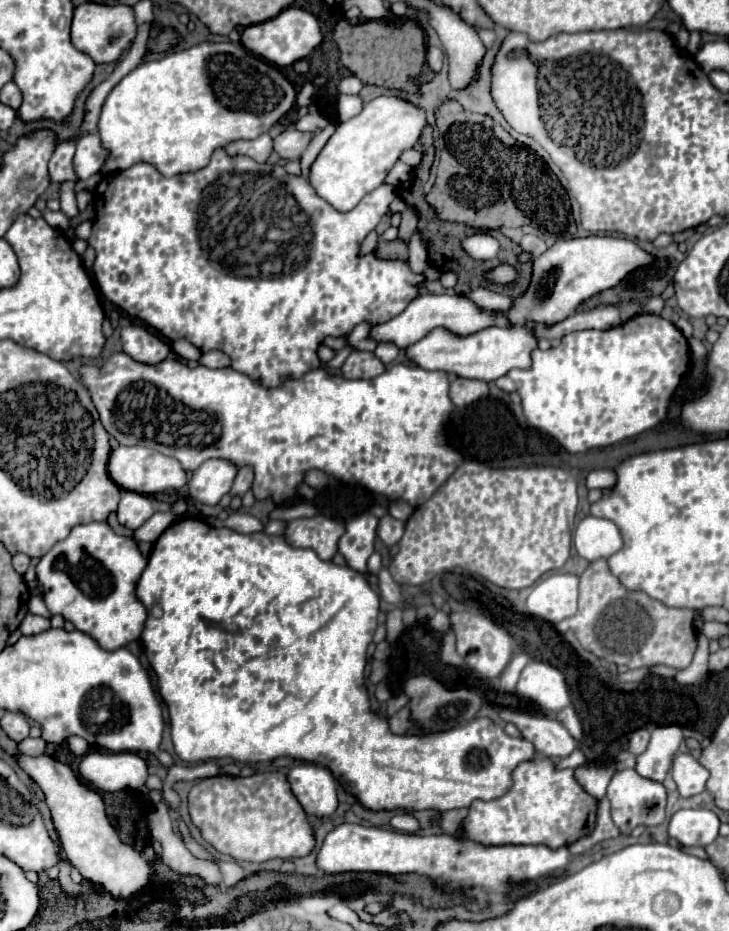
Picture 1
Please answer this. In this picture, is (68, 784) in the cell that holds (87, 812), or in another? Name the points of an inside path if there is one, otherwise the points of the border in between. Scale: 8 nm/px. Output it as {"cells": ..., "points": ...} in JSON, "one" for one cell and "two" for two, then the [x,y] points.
{"cells":"one","points":[[79,799]]}

